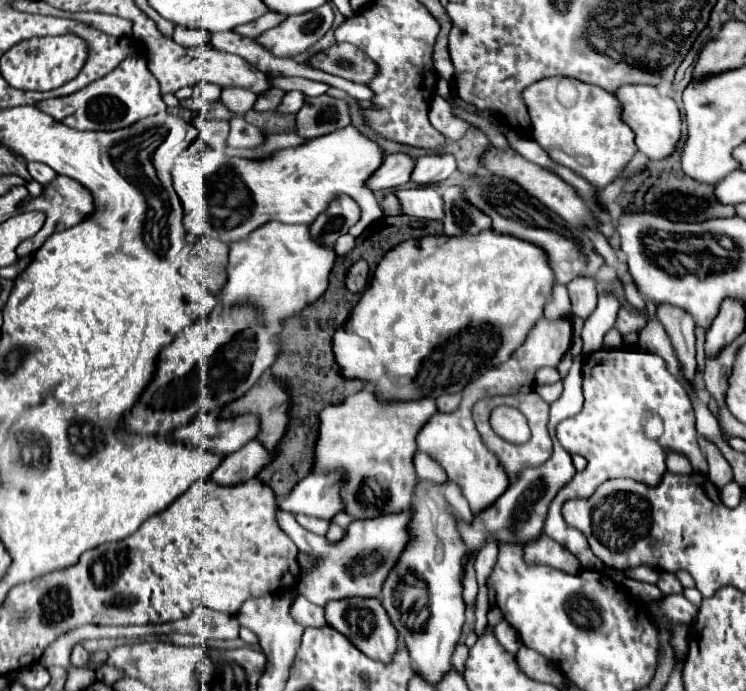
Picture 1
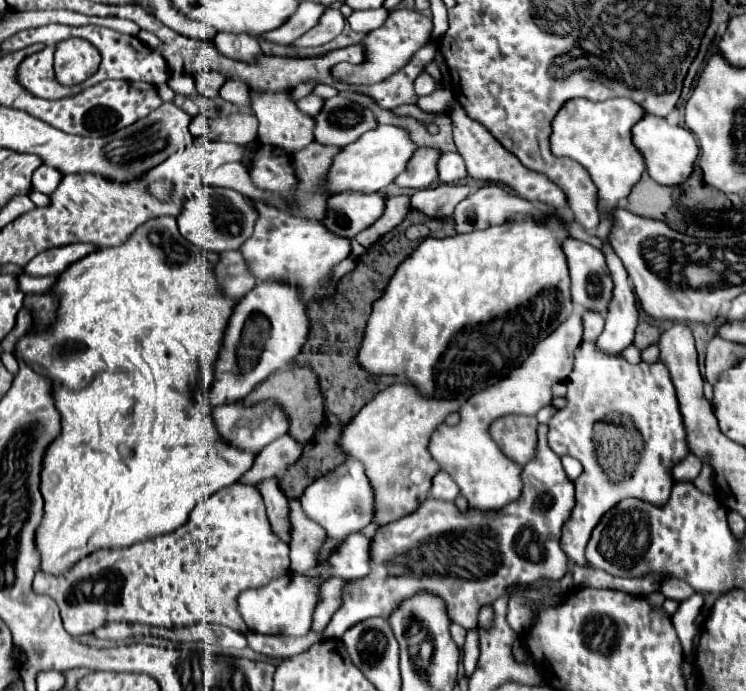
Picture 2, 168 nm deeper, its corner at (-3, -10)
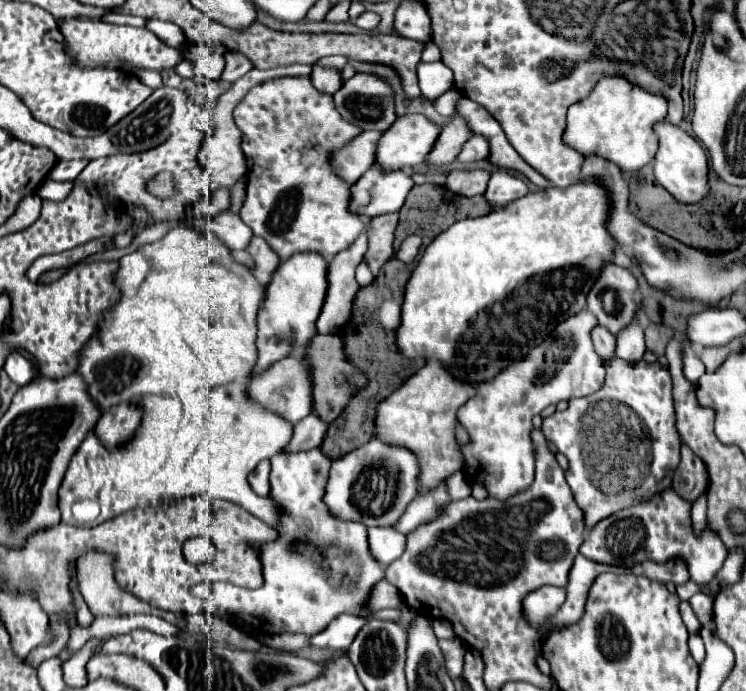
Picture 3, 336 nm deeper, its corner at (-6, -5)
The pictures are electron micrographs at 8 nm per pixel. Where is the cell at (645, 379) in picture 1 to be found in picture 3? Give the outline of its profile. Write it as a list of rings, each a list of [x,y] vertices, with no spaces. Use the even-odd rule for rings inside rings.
[[[613,358],[607,366],[607,378],[605,378],[605,384],[601,390],[597,390],[595,394],[591,396],[585,396],[585,398],[575,398],[569,402],[569,408],[563,410],[563,412],[555,412],[553,416],[545,418],[543,420],[543,434],[547,440],[551,440],[557,450],[561,454],[567,456],[569,460],[569,470],[565,472],[565,478],[567,478],[567,484],[575,496],[575,502],[579,504],[579,508],[583,510],[585,514],[585,524],[587,528],[595,526],[599,520],[619,512],[619,510],[625,510],[627,506],[633,506],[635,502],[643,502],[667,488],[671,488],[671,474],[675,472],[675,466],[679,464],[679,446],[681,446],[681,440],[679,440],[679,434],[677,434],[677,428],[675,428],[675,410],[673,410],[673,396],[671,396],[671,376],[669,376],[669,370],[663,368],[659,362],[655,364],[647,364],[645,360],[639,362],[639,364],[627,364],[623,362],[621,358]]]

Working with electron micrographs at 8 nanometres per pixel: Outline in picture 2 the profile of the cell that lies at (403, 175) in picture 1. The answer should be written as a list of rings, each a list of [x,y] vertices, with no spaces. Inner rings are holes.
[[[416,149],[416,155],[408,161],[406,171],[396,177],[398,187],[408,189],[426,189],[436,181],[436,163],[440,153],[436,149]]]

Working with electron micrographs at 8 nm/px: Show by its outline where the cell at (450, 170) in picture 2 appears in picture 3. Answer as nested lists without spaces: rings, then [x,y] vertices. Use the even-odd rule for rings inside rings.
[[[473,136],[471,140],[465,142],[461,154],[459,154],[459,162],[461,164],[475,164],[481,162],[489,156],[489,142],[483,136]]]

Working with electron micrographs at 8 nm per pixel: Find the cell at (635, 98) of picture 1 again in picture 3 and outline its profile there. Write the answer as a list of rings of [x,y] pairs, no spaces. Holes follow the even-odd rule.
[[[659,122],[655,126],[655,134],[659,136],[659,150],[655,156],[655,178],[659,184],[679,202],[683,204],[695,204],[701,202],[709,194],[709,182],[707,182],[707,156],[701,144],[691,138],[685,130],[679,126],[673,126],[669,122]]]

